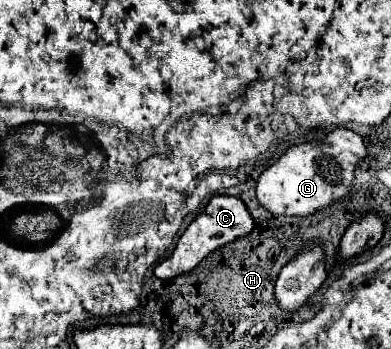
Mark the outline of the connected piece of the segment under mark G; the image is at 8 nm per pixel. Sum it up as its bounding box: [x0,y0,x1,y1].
[257,129,367,217]

